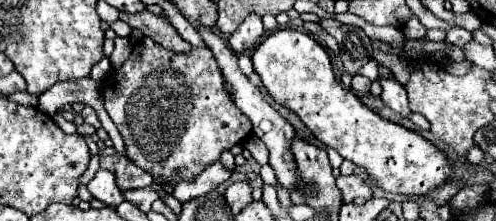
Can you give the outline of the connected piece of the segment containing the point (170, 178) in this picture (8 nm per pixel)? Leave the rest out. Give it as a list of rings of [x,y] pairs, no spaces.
[[[143,38],[131,52],[129,60],[119,70],[111,72],[109,80],[103,80],[103,100],[107,114],[123,136],[129,160],[153,176],[153,186],[167,188],[183,180],[191,182],[199,172],[203,172],[203,168],[195,168],[195,162],[203,166],[217,162],[223,150],[241,144],[253,132],[251,120],[247,120],[247,116],[243,116],[227,96],[223,74],[219,72],[209,48],[193,48],[189,54],[181,56],[165,50],[151,38]]]

